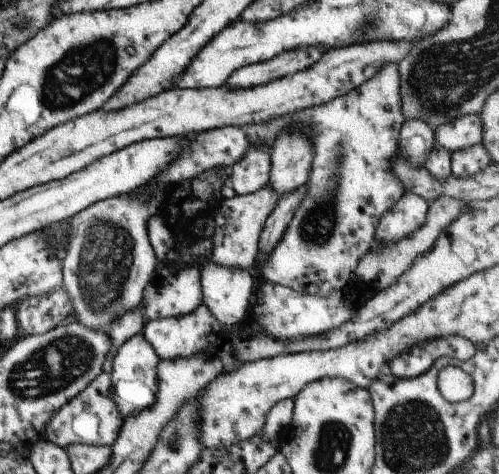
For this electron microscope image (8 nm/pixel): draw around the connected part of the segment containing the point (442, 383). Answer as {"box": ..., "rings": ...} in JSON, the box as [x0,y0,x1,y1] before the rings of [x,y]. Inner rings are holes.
{"box":[437,365,473,403],"rings":[[[449,365],[438,374],[437,388],[447,402],[458,403],[473,394],[473,378]]]}

